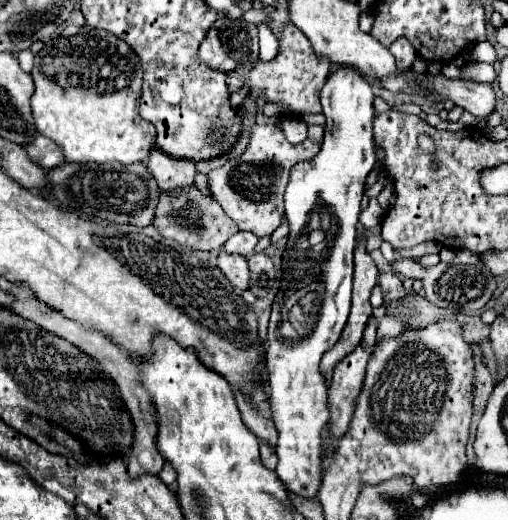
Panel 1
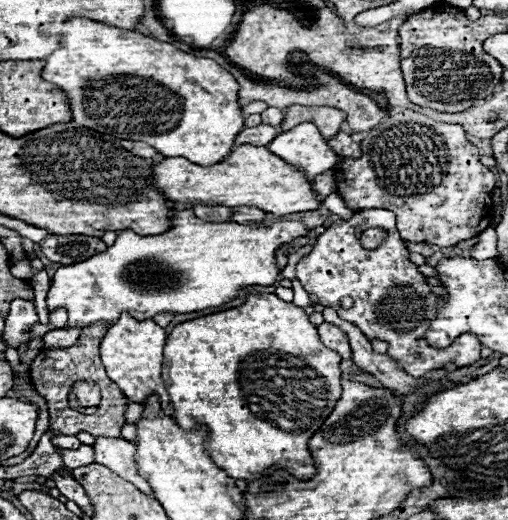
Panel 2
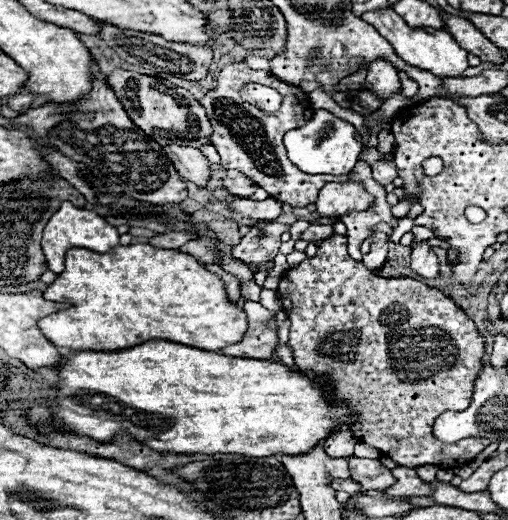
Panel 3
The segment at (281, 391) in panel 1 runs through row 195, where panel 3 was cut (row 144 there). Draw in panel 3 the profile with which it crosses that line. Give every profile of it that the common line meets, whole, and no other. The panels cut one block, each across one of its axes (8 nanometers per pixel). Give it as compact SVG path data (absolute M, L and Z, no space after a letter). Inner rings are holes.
M316 110L312 120L296 130L290 130L284 136L284 144L288 150L288 158L306 174L350 174L362 152L362 138L358 130L350 122L336 118L328 110Z

